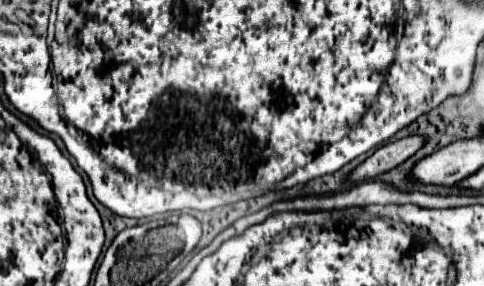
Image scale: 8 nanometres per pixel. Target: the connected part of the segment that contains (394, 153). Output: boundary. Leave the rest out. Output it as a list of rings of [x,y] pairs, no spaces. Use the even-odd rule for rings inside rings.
[[[409,135],[409,137],[403,137],[399,141],[379,147],[363,165],[359,165],[351,173],[351,179],[363,181],[367,177],[375,177],[379,173],[385,173],[385,171],[397,167],[399,163],[409,159],[409,155],[415,155],[417,149],[421,149],[421,145],[425,145],[425,141],[427,141],[427,137],[423,137],[423,135]]]

